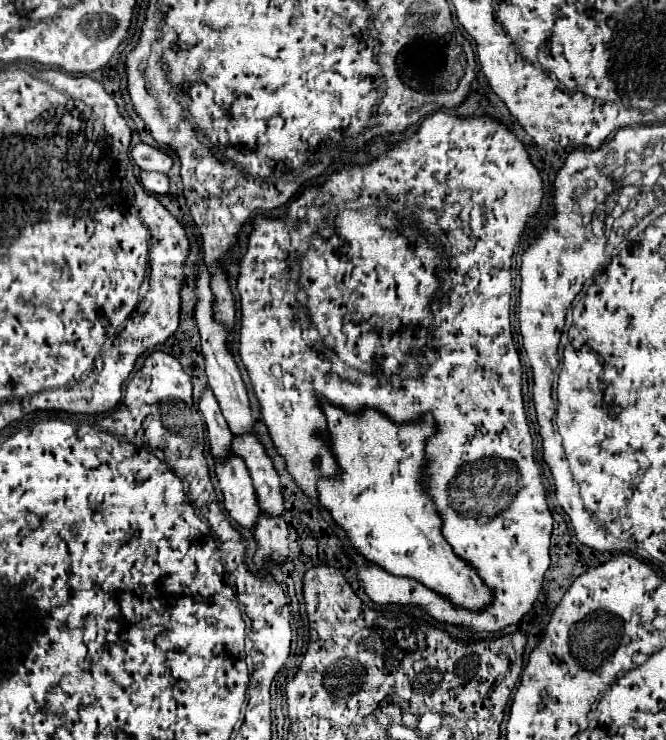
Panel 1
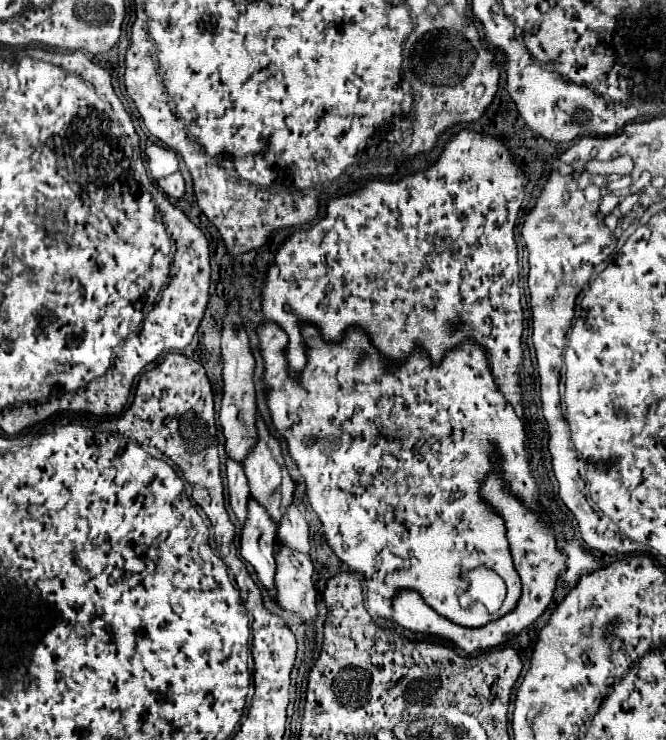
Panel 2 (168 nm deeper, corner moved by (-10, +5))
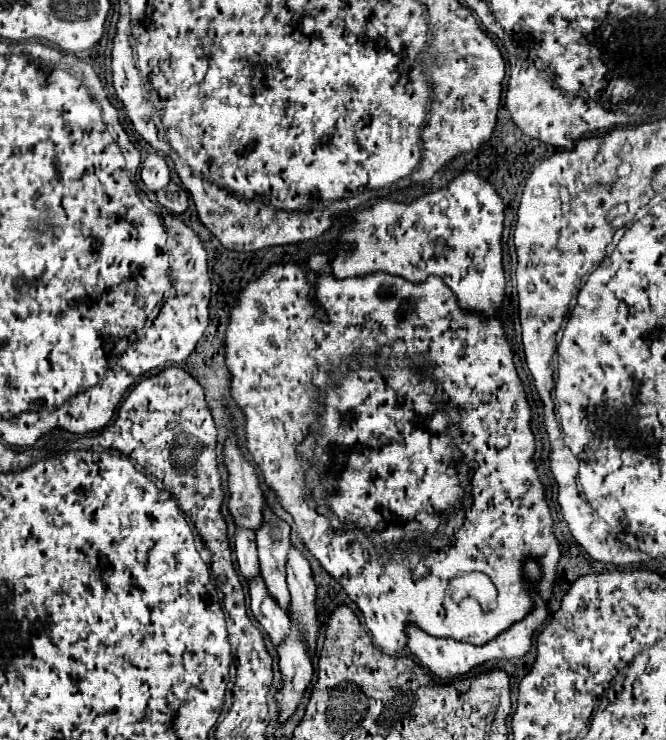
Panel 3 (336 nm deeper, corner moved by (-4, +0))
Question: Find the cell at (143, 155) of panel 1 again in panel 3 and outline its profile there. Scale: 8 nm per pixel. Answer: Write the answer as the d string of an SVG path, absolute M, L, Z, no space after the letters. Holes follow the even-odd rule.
M150 154L144 160L144 164L142 164L140 178L146 184L146 188L152 190L152 192L158 192L164 186L168 186L168 182L170 182L170 170L168 170L166 160L162 156L158 156L158 154Z

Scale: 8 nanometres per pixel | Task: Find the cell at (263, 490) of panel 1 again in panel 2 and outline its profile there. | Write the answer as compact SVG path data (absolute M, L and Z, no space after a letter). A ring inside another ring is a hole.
M290 505L290 511L286 511L286 519L278 523L278 539L294 551L308 553L308 523L296 505Z

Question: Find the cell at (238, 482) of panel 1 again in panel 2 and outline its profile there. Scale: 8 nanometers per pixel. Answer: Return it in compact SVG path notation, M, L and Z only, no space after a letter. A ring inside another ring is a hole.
M250 497L246 527L242 527L242 537L240 537L240 555L256 569L258 579L266 589L270 589L272 597L276 595L274 539L276 539L276 527L274 523L270 523L270 515L266 515L266 511L258 507L258 501Z

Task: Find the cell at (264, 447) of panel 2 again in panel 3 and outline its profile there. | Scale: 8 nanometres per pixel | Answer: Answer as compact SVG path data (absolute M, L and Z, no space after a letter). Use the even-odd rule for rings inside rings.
M264 506L264 524L256 532L258 554L260 554L260 572L268 594L278 602L282 610L288 608L290 596L286 586L286 562L290 550L290 526L274 516L268 506Z

